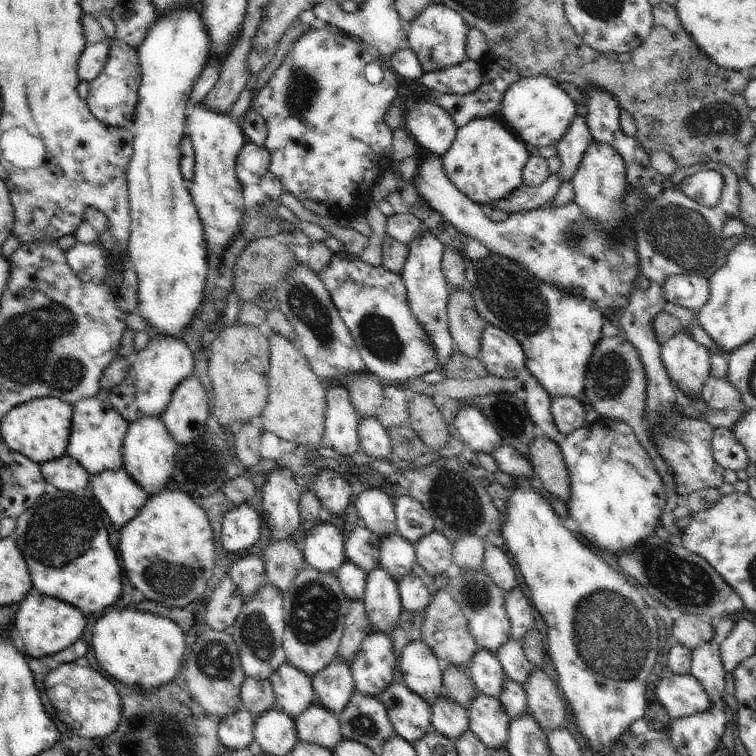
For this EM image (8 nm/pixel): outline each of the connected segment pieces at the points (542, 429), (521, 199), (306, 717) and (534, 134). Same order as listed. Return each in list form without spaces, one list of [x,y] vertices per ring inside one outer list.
[[[530,376],[524,381],[523,389],[526,391],[525,406],[530,418],[540,434],[550,438],[558,446],[565,440],[565,436],[554,423],[551,407],[552,399],[548,392],[542,388],[534,376]]]
[[[556,174],[551,176],[542,185],[530,187],[522,184],[507,198],[501,199],[494,204],[486,205],[484,208],[506,210],[508,213],[518,213],[531,209],[544,208],[559,192],[562,180]]]
[[[318,701],[295,719],[296,733],[300,741],[319,745],[334,751],[343,740],[339,714],[323,708]]]
[[[521,77],[514,82],[505,93],[498,117],[533,151],[543,147],[558,145],[564,139],[568,128],[571,128],[574,118],[577,118],[576,104],[561,88],[561,84],[547,78]]]

